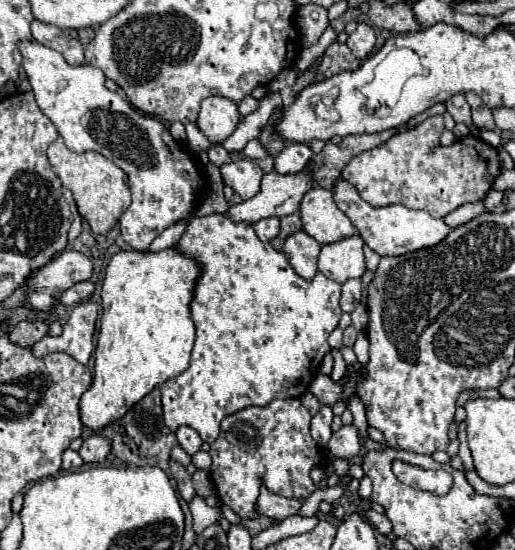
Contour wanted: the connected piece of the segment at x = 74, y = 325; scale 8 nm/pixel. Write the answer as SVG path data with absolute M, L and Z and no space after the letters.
M86 300L74 306L68 322L62 326L62 334L58 338L44 336L40 342L32 346L34 356L42 358L52 352L64 352L78 360L80 364L88 364L90 354L94 350L94 330L98 318L98 304L94 300Z

